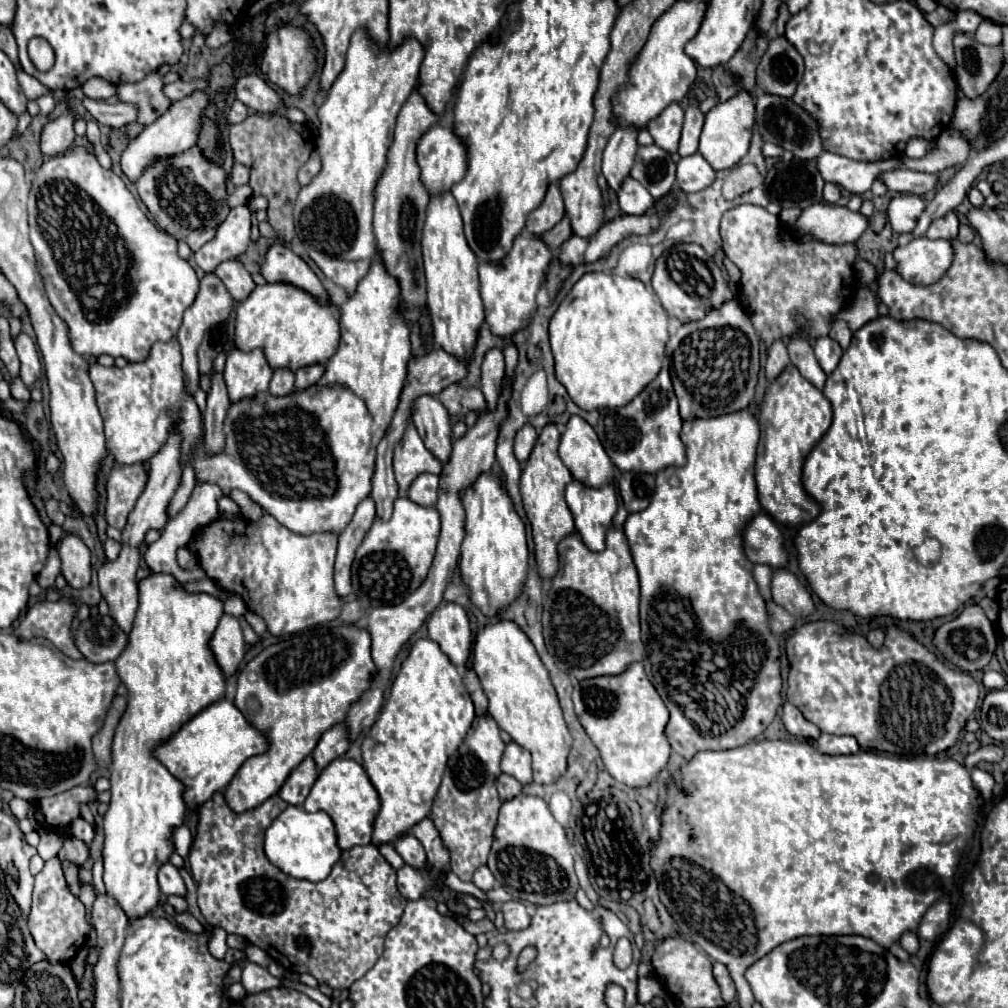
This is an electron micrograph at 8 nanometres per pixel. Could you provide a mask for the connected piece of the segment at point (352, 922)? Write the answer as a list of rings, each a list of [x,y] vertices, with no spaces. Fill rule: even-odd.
[[[217,791],[201,805],[197,835],[189,853],[189,869],[197,881],[197,903],[211,927],[223,927],[227,933],[245,937],[251,945],[267,951],[287,971],[309,973],[319,983],[343,991],[361,979],[381,957],[385,935],[399,923],[407,899],[397,891],[397,871],[373,845],[343,851],[329,877],[319,883],[289,877],[269,863],[263,853],[265,831],[285,807],[287,803],[279,795],[273,795],[251,811],[235,813],[225,801],[225,791]]]

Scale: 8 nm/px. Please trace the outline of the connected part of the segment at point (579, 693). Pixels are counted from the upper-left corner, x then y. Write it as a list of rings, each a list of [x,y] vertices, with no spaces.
[[[631,663],[627,671],[621,675],[613,677],[593,677],[593,679],[583,679],[575,685],[573,689],[573,705],[575,705],[575,715],[581,721],[583,729],[595,743],[595,747],[601,753],[603,765],[609,771],[613,779],[619,783],[625,783],[627,787],[647,787],[653,783],[655,775],[665,769],[669,755],[671,755],[671,745],[667,743],[665,737],[665,725],[669,721],[669,711],[655,691],[653,683],[647,679],[643,671],[643,663]]]

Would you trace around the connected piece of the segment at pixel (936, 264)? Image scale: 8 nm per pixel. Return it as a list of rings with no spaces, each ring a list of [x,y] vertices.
[[[913,237],[909,239],[905,245],[899,245],[893,251],[895,257],[895,271],[905,279],[911,281],[913,285],[933,285],[935,281],[939,281],[939,277],[943,277],[943,273],[947,273],[951,261],[953,261],[953,249],[951,243],[945,239],[927,239],[927,237]]]

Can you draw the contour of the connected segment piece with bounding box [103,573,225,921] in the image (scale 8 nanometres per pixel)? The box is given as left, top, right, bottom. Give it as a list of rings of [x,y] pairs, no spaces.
[[[149,575],[139,583],[139,609],[127,649],[117,657],[117,673],[127,687],[127,709],[115,729],[111,771],[111,803],[103,817],[105,831],[105,873],[103,883],[107,895],[119,901],[129,921],[151,913],[161,899],[157,871],[169,861],[175,851],[173,831],[183,825],[187,805],[183,801],[185,785],[173,777],[165,765],[153,757],[153,749],[175,735],[185,721],[197,715],[207,705],[225,697],[225,677],[209,649],[209,639],[223,615],[223,601],[207,593],[187,593],[171,575]]]

